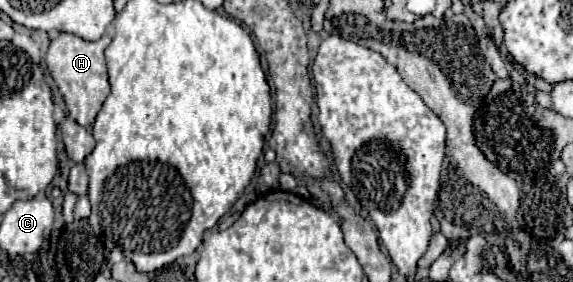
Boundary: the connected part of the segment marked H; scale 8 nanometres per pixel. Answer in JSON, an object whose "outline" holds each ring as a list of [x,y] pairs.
{"outline":[[[60,32],[52,38],[52,42],[48,46],[48,54],[46,54],[48,70],[54,78],[60,94],[64,96],[70,118],[74,118],[82,126],[90,126],[94,122],[98,110],[102,108],[104,100],[110,94],[110,84],[108,84],[108,74],[106,74],[106,58],[104,58],[104,50],[108,44],[110,44],[108,34],[104,34],[96,42],[86,42],[74,34]]]}

